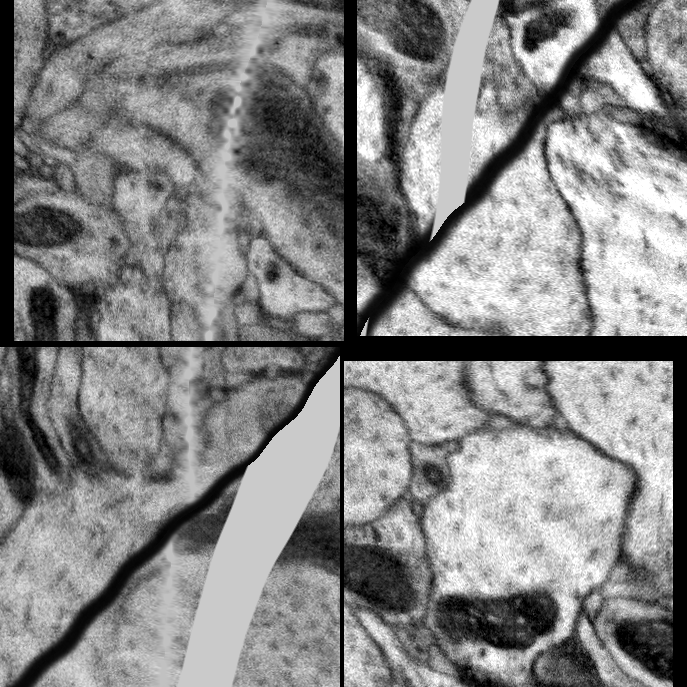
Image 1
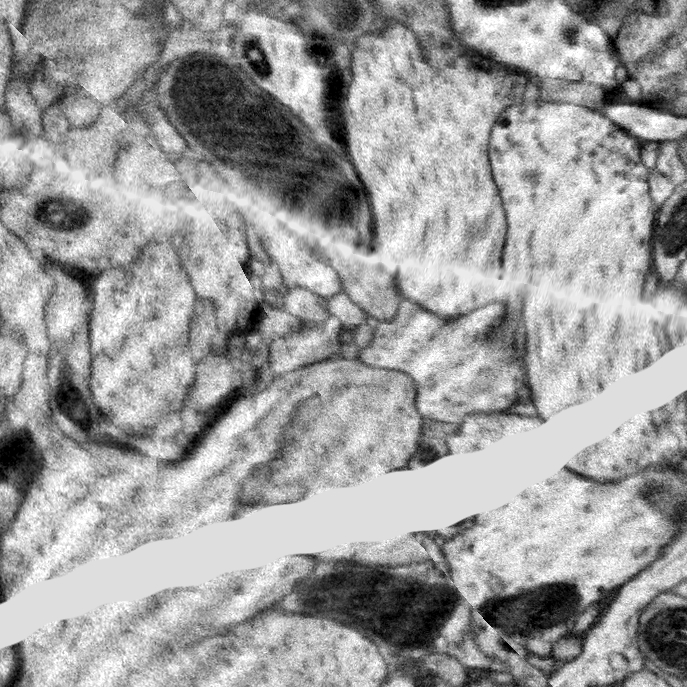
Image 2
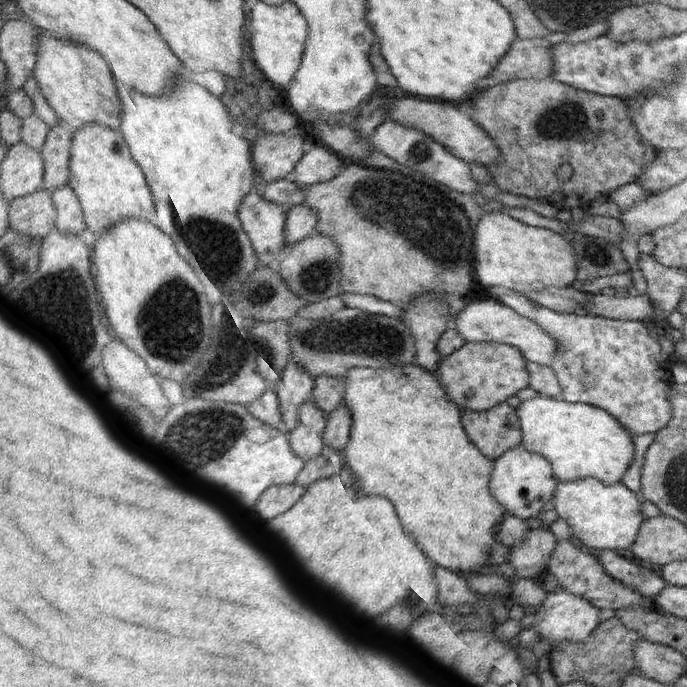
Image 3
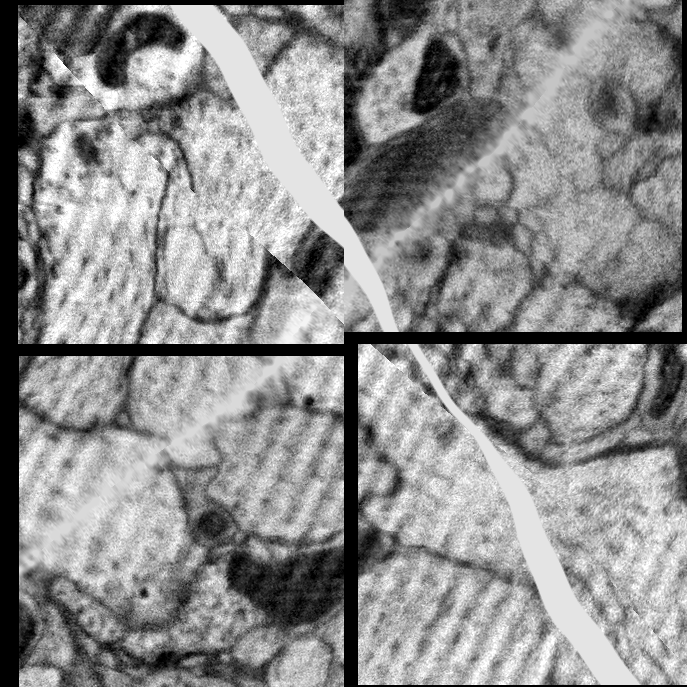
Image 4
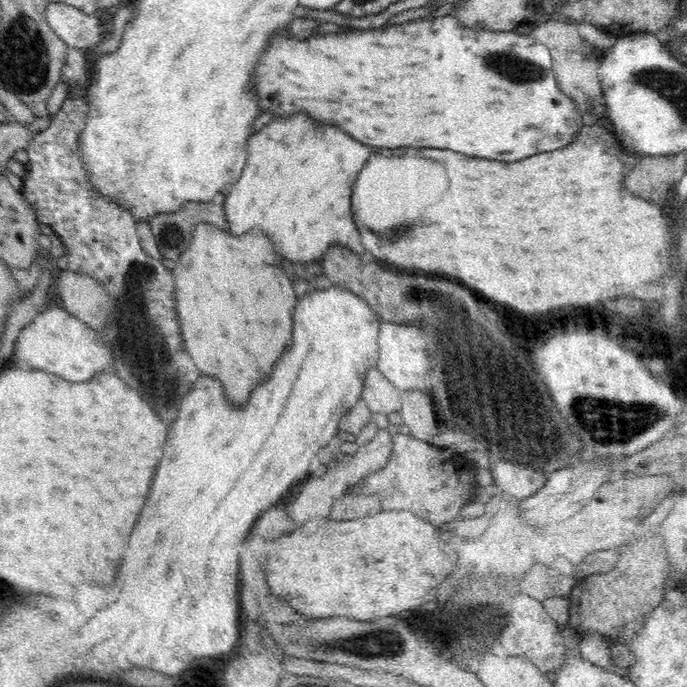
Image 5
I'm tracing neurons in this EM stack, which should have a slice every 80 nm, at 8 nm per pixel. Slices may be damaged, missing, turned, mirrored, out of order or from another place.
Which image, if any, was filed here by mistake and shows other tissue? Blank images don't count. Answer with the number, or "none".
3

